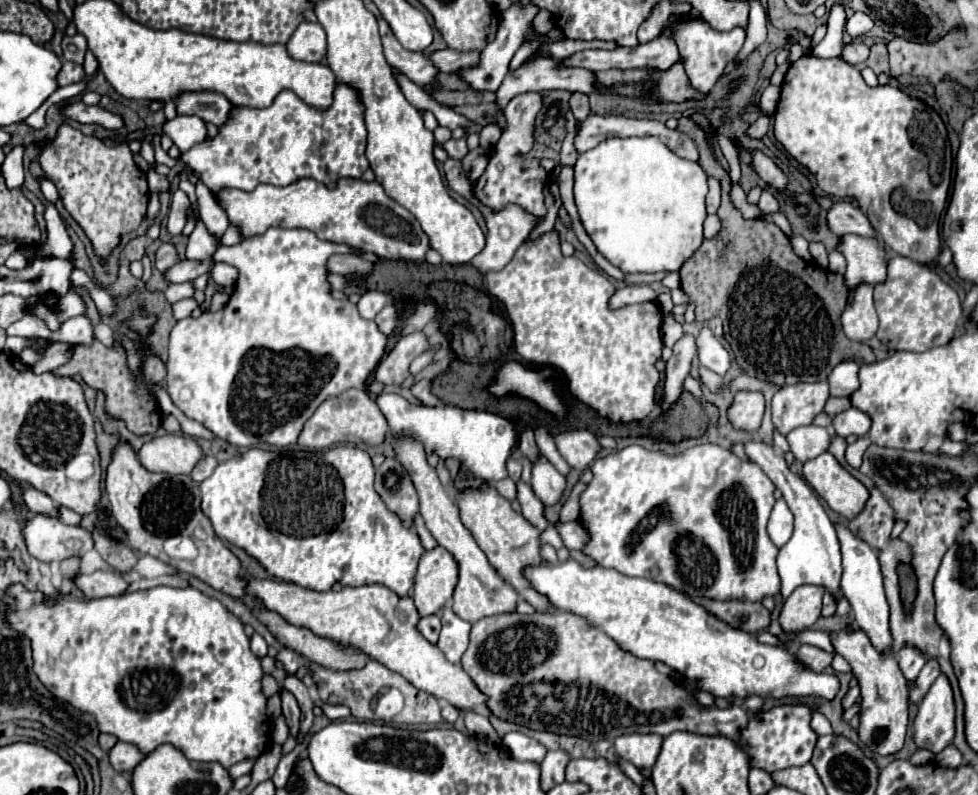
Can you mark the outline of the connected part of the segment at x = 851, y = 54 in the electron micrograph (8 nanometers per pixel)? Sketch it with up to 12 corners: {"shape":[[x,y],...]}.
{"shape":[[846,44],[840,58],[856,66],[868,58],[866,44]]}

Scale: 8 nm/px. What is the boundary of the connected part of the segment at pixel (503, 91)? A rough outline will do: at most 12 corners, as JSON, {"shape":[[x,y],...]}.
{"shape":[[532,58],[496,92],[502,112],[520,92],[596,92],[594,72]]}

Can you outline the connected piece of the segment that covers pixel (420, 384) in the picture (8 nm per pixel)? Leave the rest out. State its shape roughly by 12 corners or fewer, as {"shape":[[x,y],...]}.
{"shape":[[416,380],[412,394],[422,404],[438,404],[430,392],[430,380]]}

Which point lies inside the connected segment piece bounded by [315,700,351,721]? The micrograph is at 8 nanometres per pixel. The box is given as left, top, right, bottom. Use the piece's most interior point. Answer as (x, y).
(333, 713)

